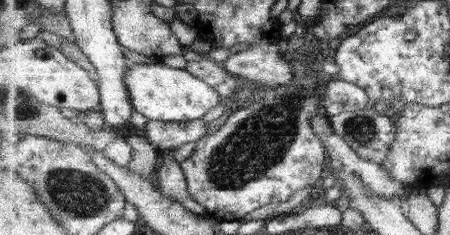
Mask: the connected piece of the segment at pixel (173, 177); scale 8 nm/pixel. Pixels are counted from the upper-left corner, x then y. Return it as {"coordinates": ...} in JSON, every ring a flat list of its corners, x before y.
{"coordinates":[[168,150,166,152,166,155,163,157,164,162,155,175,155,180,160,186,160,191,166,197,180,202,184,206,184,209,202,216,208,215,206,208,196,202,190,195,185,173,182,169,182,162,176,162,174,158,171,158,172,151,176,150]]}

